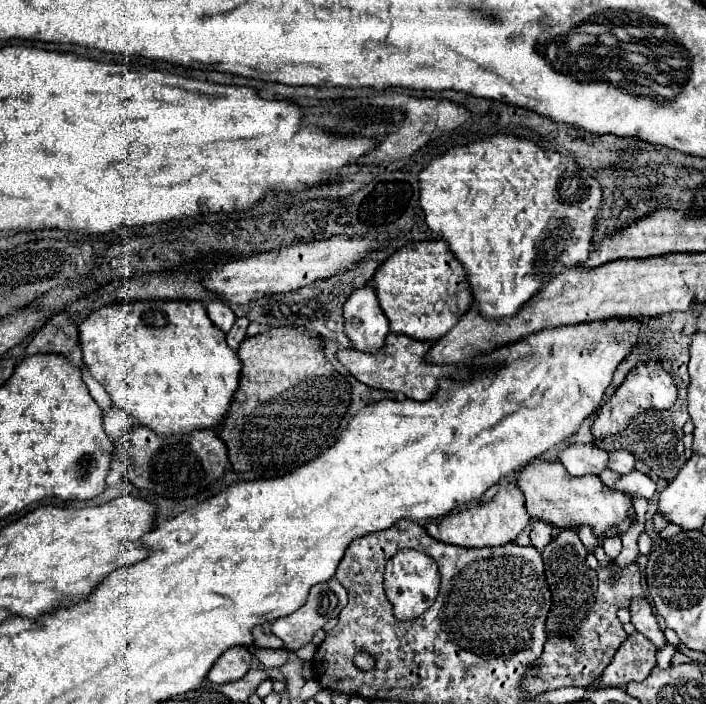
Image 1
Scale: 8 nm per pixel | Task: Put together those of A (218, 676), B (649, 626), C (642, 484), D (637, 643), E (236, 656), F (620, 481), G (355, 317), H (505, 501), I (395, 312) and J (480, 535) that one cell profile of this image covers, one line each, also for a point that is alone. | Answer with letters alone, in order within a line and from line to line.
A E
B
C F
D
G
H J
I

